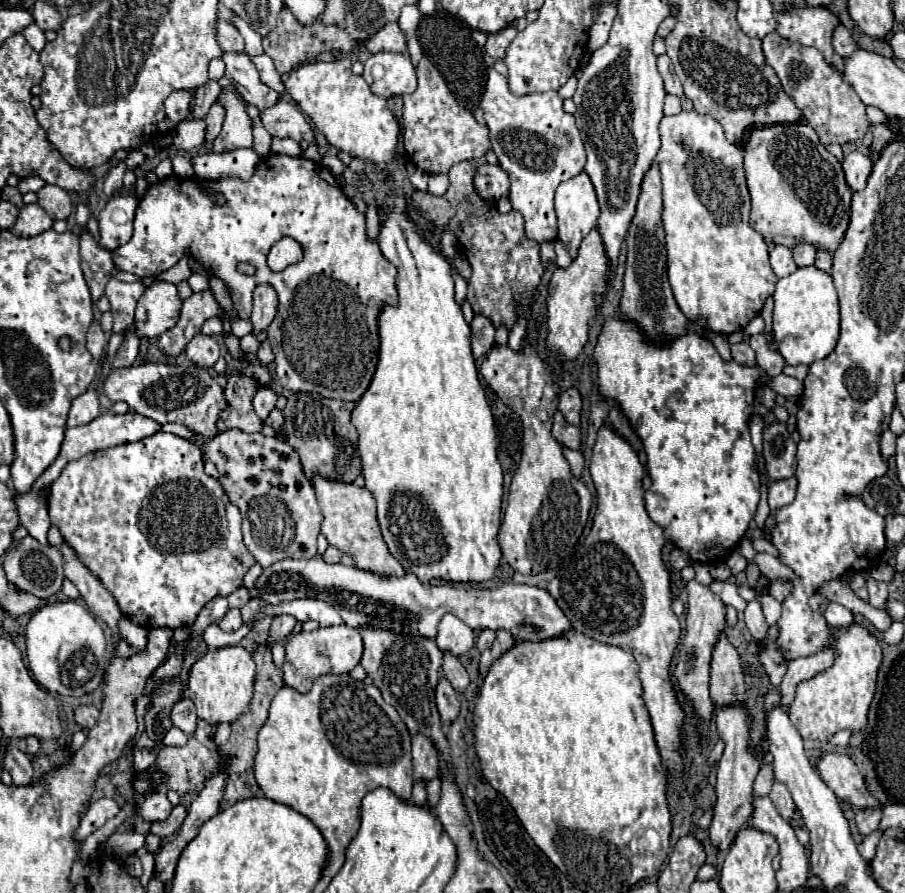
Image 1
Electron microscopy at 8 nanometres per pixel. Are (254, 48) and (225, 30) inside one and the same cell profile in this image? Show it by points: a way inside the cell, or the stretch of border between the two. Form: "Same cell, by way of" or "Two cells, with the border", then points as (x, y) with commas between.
Two cells, with the border (231, 22), (244, 38), (245, 53)

